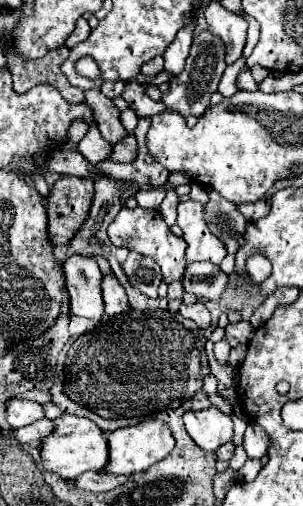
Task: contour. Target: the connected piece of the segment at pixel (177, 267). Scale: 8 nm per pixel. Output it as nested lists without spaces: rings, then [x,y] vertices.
[[[122,207],[120,213],[116,215],[116,219],[108,227],[108,237],[116,247],[126,247],[126,249],[136,251],[140,255],[152,257],[162,267],[162,275],[164,275],[166,283],[182,279],[184,269],[186,269],[186,259],[184,259],[186,243],[184,243],[184,239],[176,237],[168,229],[168,225],[164,223],[164,219],[158,211],[148,211],[142,207],[136,207],[136,209]]]

